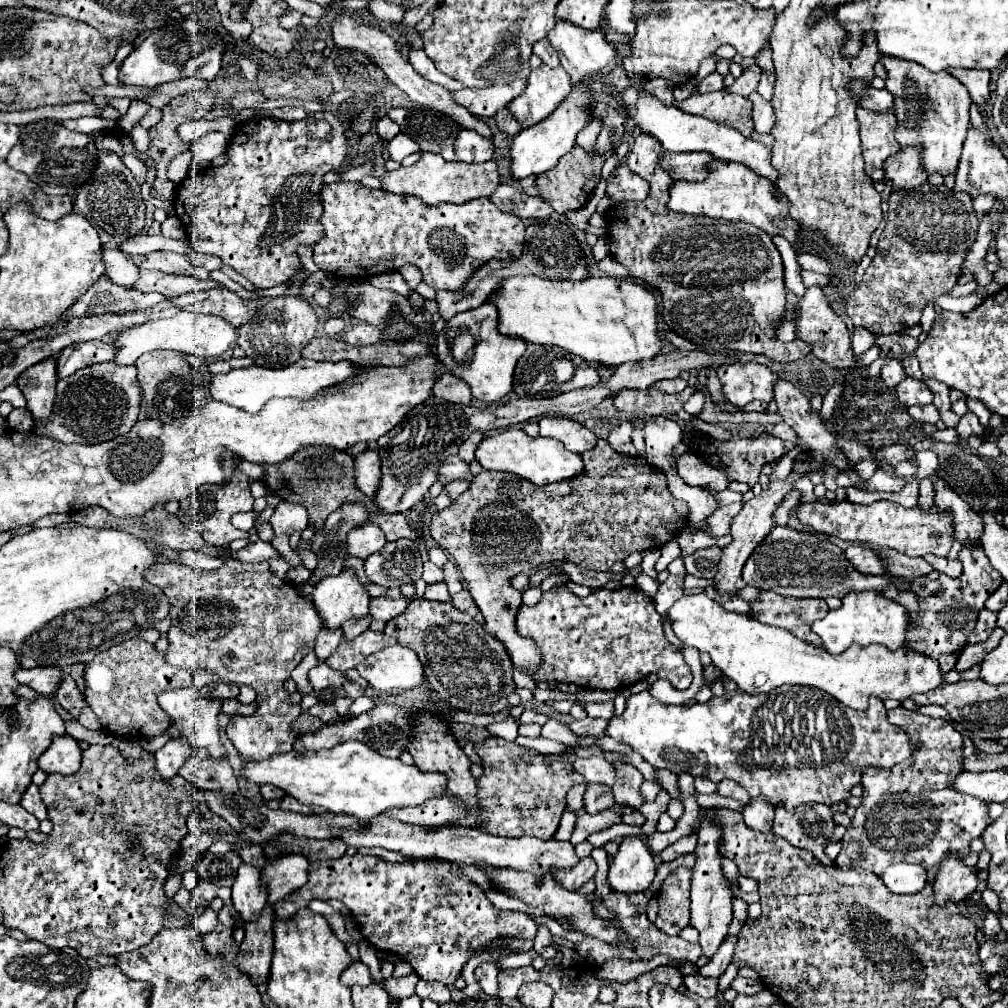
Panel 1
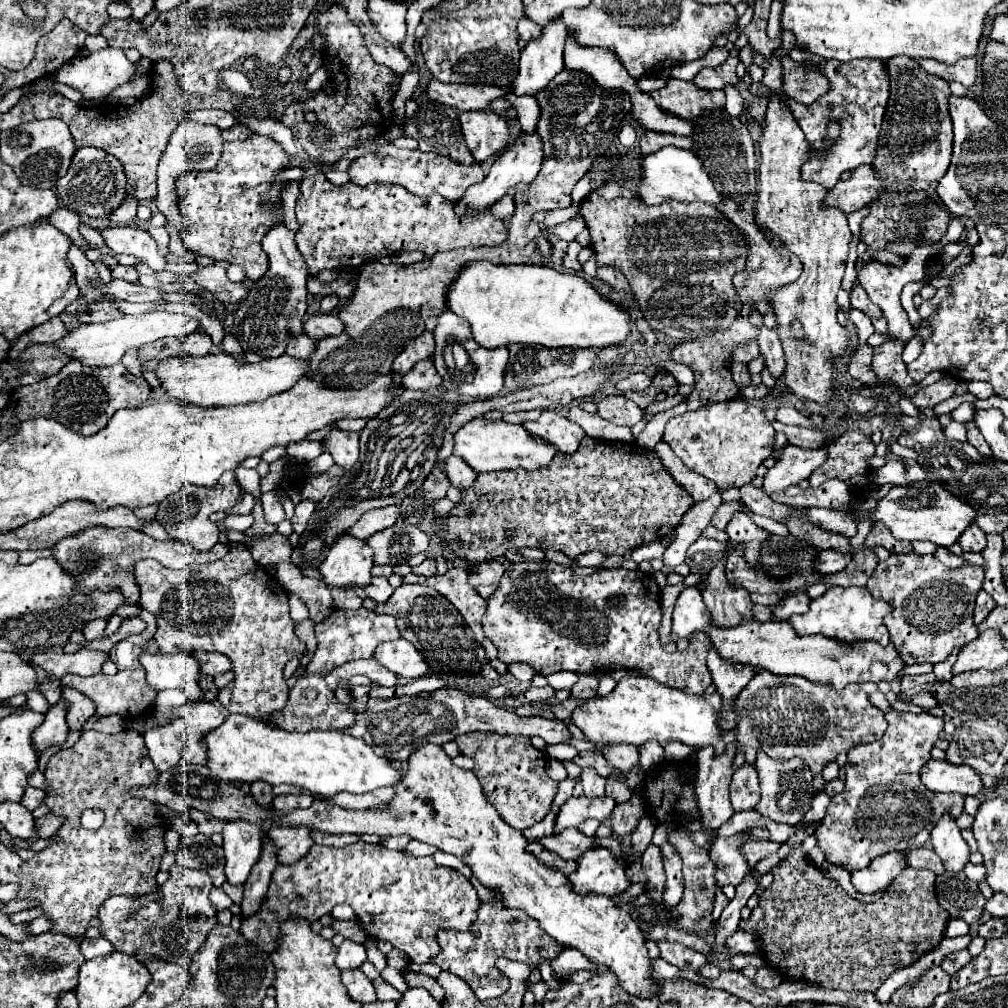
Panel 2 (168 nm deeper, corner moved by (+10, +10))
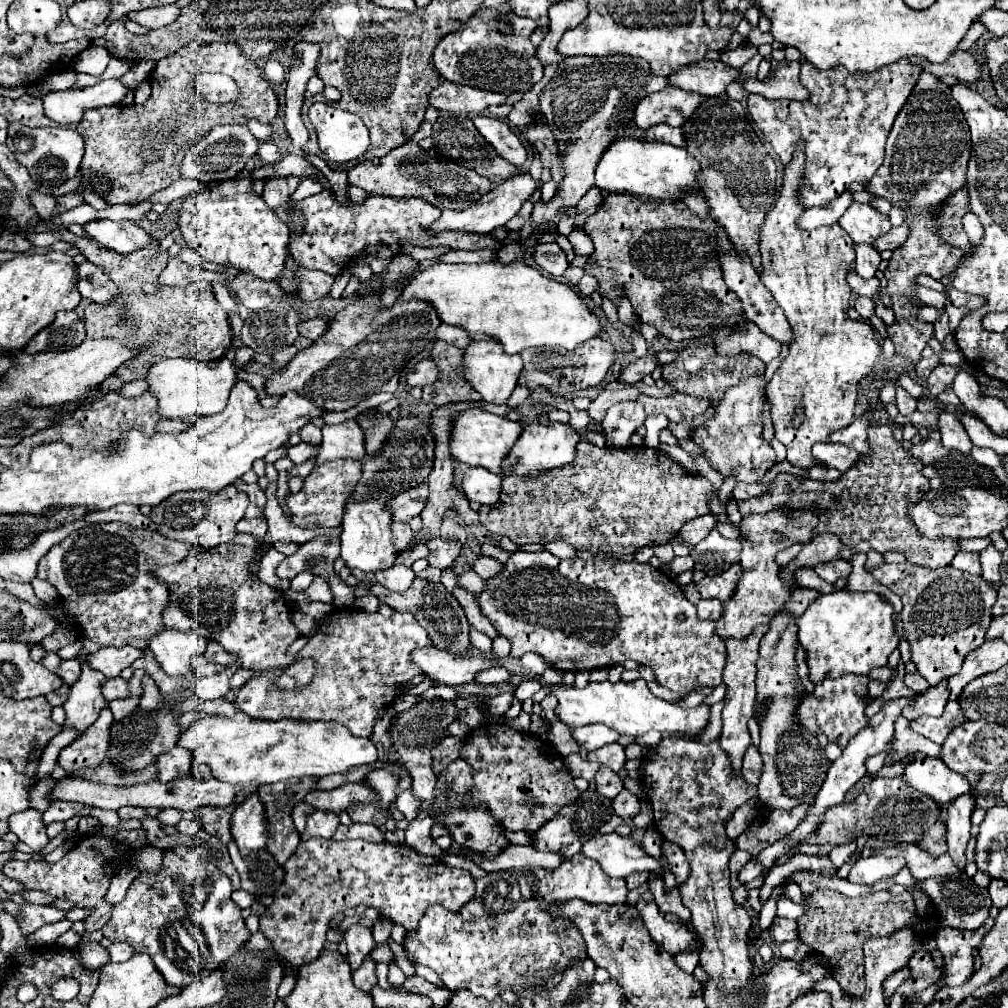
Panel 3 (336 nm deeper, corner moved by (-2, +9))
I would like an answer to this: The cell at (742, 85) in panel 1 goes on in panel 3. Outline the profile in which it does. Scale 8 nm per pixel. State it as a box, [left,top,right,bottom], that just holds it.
[668,61,738,97]

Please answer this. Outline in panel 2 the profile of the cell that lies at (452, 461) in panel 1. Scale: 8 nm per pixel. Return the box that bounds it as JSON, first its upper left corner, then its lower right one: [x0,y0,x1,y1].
[444,454,476,490]

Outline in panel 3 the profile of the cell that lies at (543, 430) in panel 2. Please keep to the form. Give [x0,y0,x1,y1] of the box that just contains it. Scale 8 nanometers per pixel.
[500,423,580,479]

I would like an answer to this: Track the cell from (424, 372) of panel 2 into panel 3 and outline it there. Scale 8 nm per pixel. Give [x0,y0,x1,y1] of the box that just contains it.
[406,359,438,387]

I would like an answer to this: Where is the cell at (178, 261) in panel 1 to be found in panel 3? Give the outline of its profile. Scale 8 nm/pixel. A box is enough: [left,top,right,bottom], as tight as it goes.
[84,219,154,253]

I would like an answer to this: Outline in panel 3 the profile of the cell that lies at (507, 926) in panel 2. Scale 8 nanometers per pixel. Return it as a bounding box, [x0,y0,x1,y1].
[402,853,628,1001]

